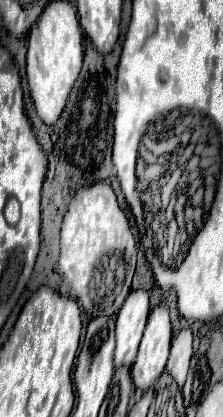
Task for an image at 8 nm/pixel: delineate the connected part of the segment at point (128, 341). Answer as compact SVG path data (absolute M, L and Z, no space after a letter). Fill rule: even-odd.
M136 289L124 301L118 317L116 317L116 349L114 349L114 365L130 367L136 359L138 345L148 321L150 313L150 297L146 289Z

